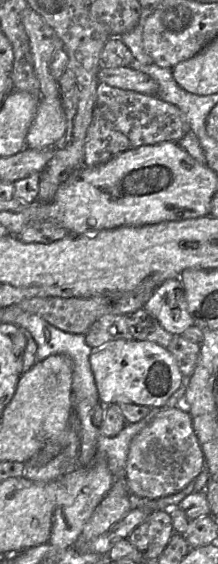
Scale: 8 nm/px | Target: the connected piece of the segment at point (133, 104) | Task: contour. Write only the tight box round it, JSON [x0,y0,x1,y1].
[96,85,191,148]

